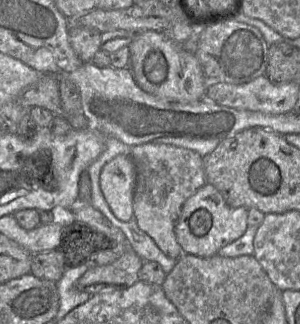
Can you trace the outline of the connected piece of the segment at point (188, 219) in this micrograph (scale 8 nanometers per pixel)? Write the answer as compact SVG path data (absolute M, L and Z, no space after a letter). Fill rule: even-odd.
M206 183L183 204L175 235L183 254L213 257L221 248L239 239L247 227L248 209L231 207L212 184Z

